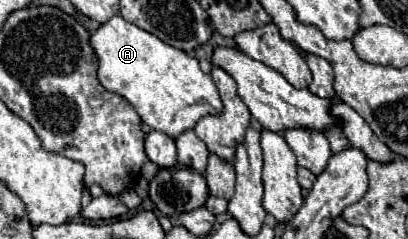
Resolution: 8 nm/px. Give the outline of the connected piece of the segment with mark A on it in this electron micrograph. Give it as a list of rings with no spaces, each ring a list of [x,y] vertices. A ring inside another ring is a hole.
[[[112,16],[108,22],[100,24],[100,28],[90,36],[90,46],[98,58],[98,80],[108,90],[122,98],[126,98],[136,112],[142,116],[142,122],[148,124],[152,130],[166,132],[168,136],[176,138],[180,132],[194,128],[202,116],[216,114],[222,110],[222,100],[218,96],[218,88],[212,82],[210,74],[204,74],[198,62],[182,50],[176,50],[164,44],[154,34],[126,22],[122,16]]]

